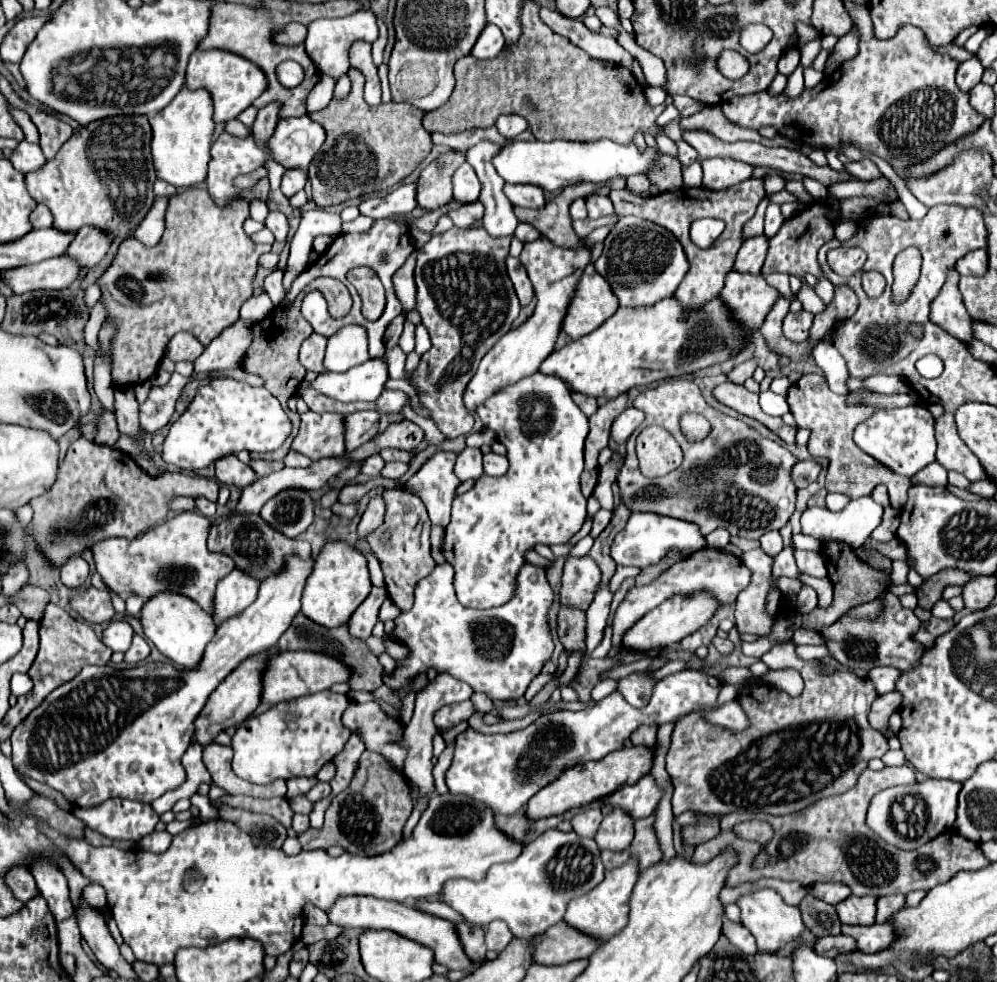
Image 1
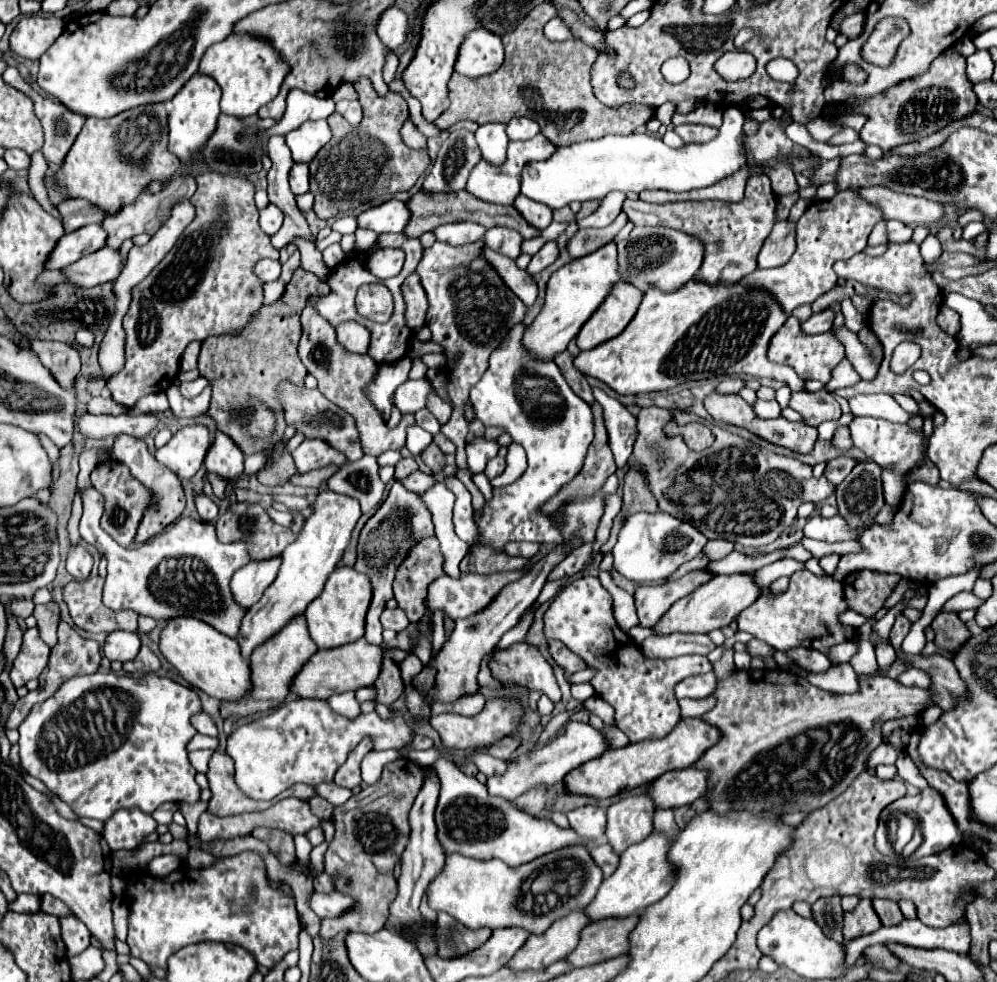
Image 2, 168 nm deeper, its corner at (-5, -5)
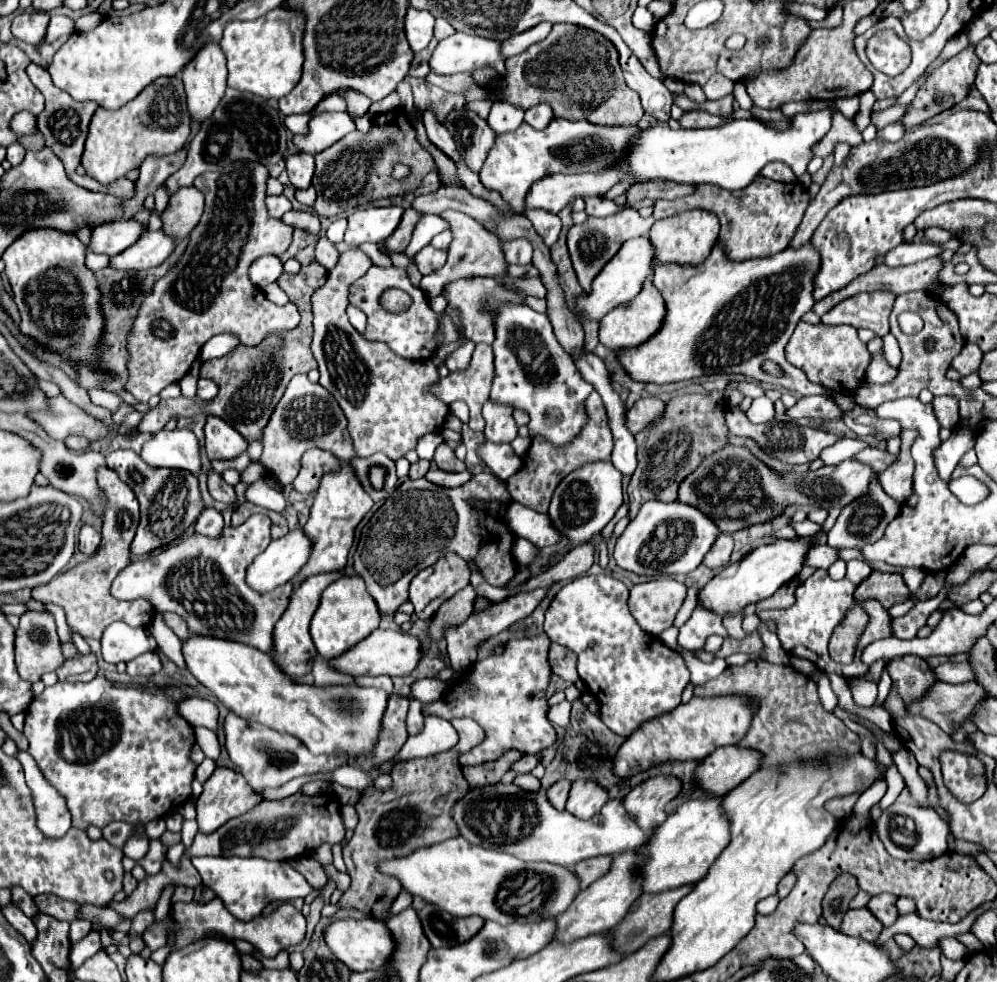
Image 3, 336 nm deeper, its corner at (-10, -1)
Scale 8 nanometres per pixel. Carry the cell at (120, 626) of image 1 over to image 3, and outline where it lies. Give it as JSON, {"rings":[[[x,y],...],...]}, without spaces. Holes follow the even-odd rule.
{"rings":[[[112,623],[102,635],[102,657],[108,663],[126,663],[154,649],[156,641],[148,629],[134,629],[126,623]]]}

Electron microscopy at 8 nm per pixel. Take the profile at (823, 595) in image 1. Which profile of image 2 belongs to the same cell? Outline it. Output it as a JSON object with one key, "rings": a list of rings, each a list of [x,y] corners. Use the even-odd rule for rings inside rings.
{"rings":[[[852,609],[842,613],[839,616],[839,619],[842,624],[852,626],[852,627],[861,627],[863,623],[867,623],[867,621],[871,621],[871,617],[863,617],[863,615],[859,615],[859,613],[855,612]]]}

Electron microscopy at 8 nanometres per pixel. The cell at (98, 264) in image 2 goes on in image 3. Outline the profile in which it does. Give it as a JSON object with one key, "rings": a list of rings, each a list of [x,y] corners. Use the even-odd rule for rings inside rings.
{"rings":[[[144,231],[142,237],[124,249],[122,253],[110,257],[110,269],[116,271],[140,271],[160,265],[172,251],[176,243],[162,231]]]}

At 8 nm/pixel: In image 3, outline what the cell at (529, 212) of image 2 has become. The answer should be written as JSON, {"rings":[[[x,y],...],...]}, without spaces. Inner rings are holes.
{"rings":[[[528,209],[524,215],[532,221],[536,233],[544,239],[544,243],[546,243],[548,247],[552,247],[554,241],[558,239],[560,227],[562,227],[560,217],[554,215],[554,213],[548,213],[548,211],[544,211],[544,209]]]}

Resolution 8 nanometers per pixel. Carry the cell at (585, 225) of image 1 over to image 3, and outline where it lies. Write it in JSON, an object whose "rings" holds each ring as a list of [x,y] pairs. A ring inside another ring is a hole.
{"rings":[[[626,209],[622,213],[616,213],[616,215],[610,215],[610,217],[604,217],[604,219],[588,217],[586,223],[574,225],[568,231],[568,249],[570,249],[570,257],[572,257],[572,263],[574,263],[574,269],[576,269],[576,275],[578,275],[578,281],[582,285],[582,289],[588,291],[588,285],[592,283],[592,277],[596,277],[596,273],[602,269],[602,265],[606,265],[606,261],[612,259],[612,255],[620,249],[620,245],[626,239],[646,235],[648,229],[652,227],[652,223],[654,223],[652,217],[642,219],[636,211]]]}

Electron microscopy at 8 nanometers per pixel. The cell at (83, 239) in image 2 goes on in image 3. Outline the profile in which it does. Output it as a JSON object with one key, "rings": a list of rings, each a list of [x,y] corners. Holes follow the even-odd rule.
{"rings":[[[134,219],[102,223],[92,227],[92,235],[86,251],[116,255],[124,251],[128,245],[132,245],[140,237],[140,233],[142,233],[142,225]]]}

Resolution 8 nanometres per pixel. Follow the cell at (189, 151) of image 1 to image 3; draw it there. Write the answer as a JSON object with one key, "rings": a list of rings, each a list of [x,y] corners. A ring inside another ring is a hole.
{"rings":[[[218,43],[206,45],[184,67],[182,81],[190,119],[196,123],[212,117],[226,91],[226,57]]]}

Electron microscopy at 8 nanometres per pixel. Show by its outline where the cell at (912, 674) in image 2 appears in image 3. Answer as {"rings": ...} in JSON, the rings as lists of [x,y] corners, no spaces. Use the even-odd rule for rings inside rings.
{"rings":[[[946,661],[934,669],[934,675],[938,681],[944,683],[966,683],[966,681],[976,681],[972,675],[972,669],[968,663],[952,663]]]}

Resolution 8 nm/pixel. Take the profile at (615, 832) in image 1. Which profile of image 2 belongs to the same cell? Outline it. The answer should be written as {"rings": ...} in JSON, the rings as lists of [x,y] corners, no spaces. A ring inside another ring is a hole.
{"rings":[[[647,793],[625,797],[607,807],[605,839],[615,853],[623,853],[629,845],[643,841],[653,833],[655,805]]]}

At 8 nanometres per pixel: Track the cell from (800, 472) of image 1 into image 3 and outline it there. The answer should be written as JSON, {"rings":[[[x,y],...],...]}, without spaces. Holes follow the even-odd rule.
{"rings":[[[866,447],[862,449],[860,453],[854,455],[856,461],[862,461],[866,465],[870,465],[872,469],[876,469],[880,473],[880,469],[886,469],[888,465],[892,465],[892,461],[896,461],[894,455],[890,455],[888,451],[880,451],[880,449],[872,449],[872,447]]]}

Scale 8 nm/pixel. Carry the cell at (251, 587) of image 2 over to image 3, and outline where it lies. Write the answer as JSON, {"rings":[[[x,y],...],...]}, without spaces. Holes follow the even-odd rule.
{"rings":[[[290,531],[288,535],[272,541],[246,569],[246,583],[258,593],[268,593],[288,583],[308,559],[308,541],[302,533]]]}

